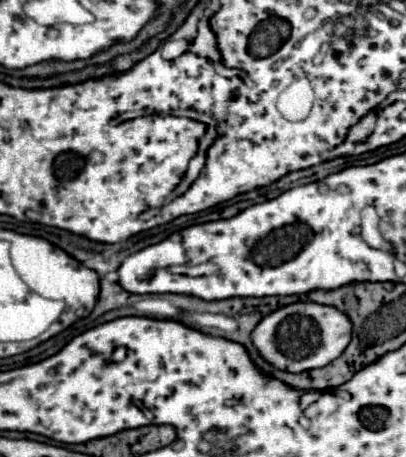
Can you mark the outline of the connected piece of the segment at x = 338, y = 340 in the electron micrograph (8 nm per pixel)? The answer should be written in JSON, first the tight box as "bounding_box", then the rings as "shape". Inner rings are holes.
{"bounding_box":[251,302,353,372],"shape":[[[295,302],[283,306],[265,316],[251,334],[253,344],[257,346],[261,356],[279,370],[287,372],[303,372],[327,366],[343,354],[343,350],[351,342],[351,336],[353,326],[349,316],[335,306],[325,306],[317,302]]]}

